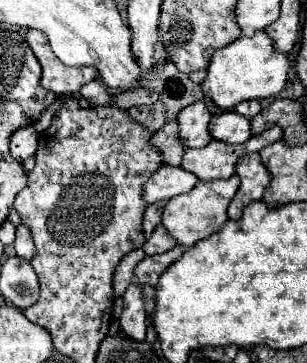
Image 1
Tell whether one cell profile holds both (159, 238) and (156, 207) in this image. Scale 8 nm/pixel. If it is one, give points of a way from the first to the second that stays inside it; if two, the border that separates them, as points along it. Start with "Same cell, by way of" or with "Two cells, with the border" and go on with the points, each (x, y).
Two cells, with the border (146, 237), (149, 237), (153, 233), (153, 230), (157, 228), (157, 226), (162, 225)

